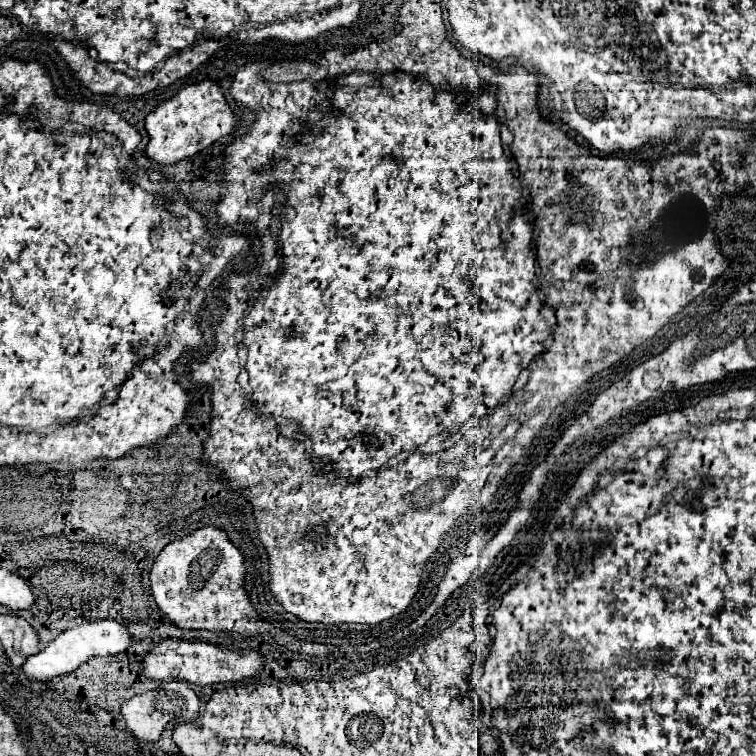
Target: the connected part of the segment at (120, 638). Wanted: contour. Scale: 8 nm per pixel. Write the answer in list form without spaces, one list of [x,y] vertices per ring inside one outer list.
[[[105,618],[105,620],[87,622],[87,624],[77,626],[77,628],[65,630],[55,640],[51,640],[39,654],[29,656],[27,662],[23,664],[23,670],[33,680],[49,680],[53,676],[75,670],[79,664],[87,662],[87,658],[91,658],[91,656],[109,656],[109,654],[125,652],[133,642],[135,642],[135,638],[129,634],[127,626],[117,622],[117,620]]]

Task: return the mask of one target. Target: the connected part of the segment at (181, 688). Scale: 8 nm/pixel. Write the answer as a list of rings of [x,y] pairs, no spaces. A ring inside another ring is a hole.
[[[167,682],[155,690],[143,692],[133,696],[131,700],[123,702],[121,706],[121,714],[125,724],[129,726],[129,730],[139,738],[139,740],[147,740],[147,742],[155,742],[159,740],[161,732],[165,730],[165,726],[175,720],[175,722],[187,722],[191,718],[195,718],[199,712],[199,698],[197,694],[191,690],[191,686],[187,682]]]

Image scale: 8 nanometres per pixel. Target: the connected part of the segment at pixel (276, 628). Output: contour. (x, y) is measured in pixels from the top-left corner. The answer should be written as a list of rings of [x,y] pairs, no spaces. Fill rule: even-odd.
[[[201,526],[189,532],[185,538],[171,542],[155,558],[151,574],[151,594],[165,616],[183,630],[205,628],[213,632],[231,632],[233,636],[259,636],[269,632],[281,646],[291,646],[293,652],[307,656],[335,652],[331,644],[311,642],[309,624],[295,616],[279,614],[277,620],[261,618],[255,612],[253,602],[245,590],[245,556],[229,540],[229,534],[217,526]]]

